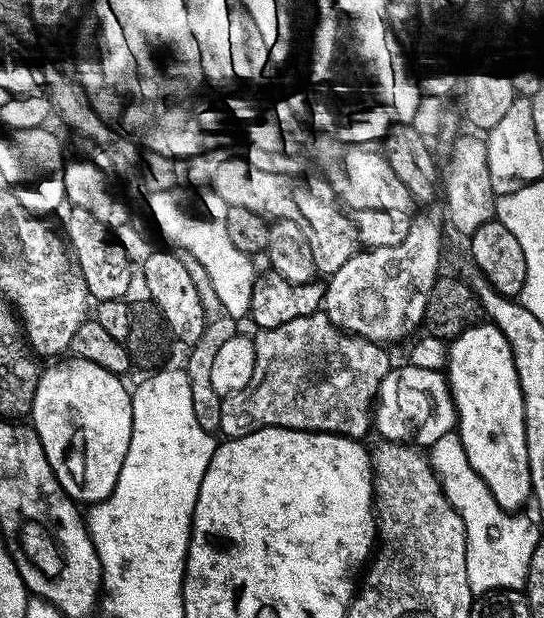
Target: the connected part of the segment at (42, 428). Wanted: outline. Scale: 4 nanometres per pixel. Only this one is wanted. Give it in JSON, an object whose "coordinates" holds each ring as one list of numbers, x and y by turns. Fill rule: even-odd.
{"coordinates":[[72,356,62,357,60,360,54,361,42,369,41,379,35,388,31,425,43,444,43,452,47,452,47,460,59,480,59,484,69,493,69,497,73,499,74,503,81,504,81,502,85,502,84,504,92,504,101,502,107,496,111,496,111,492,121,475,123,460,127,460,127,448,131,444,131,428,133,427,133,396,130,387,128,385,125,387,121,382,124,382,122,375,107,372,107,368,101,368,99,364,95,364,91,360,83,360,82,358]]}

